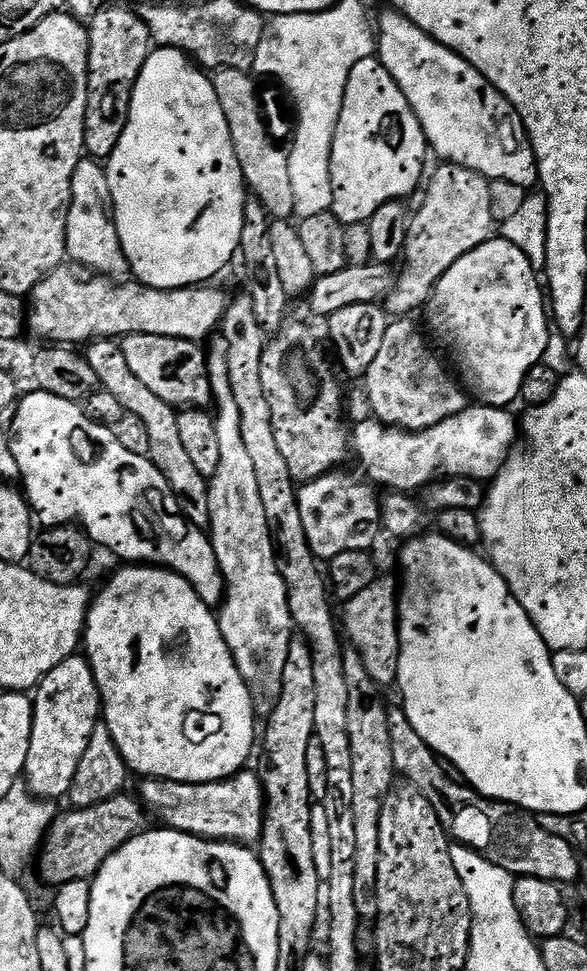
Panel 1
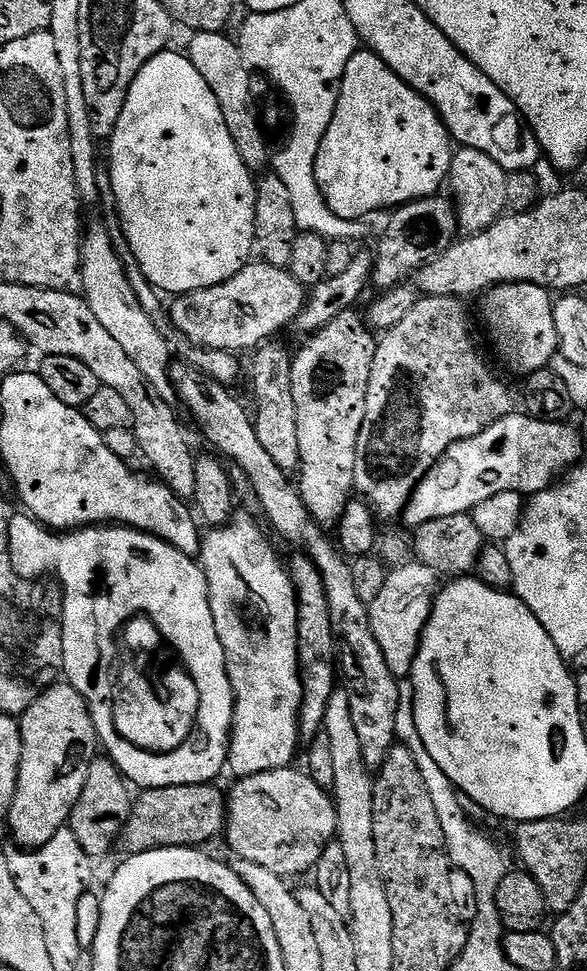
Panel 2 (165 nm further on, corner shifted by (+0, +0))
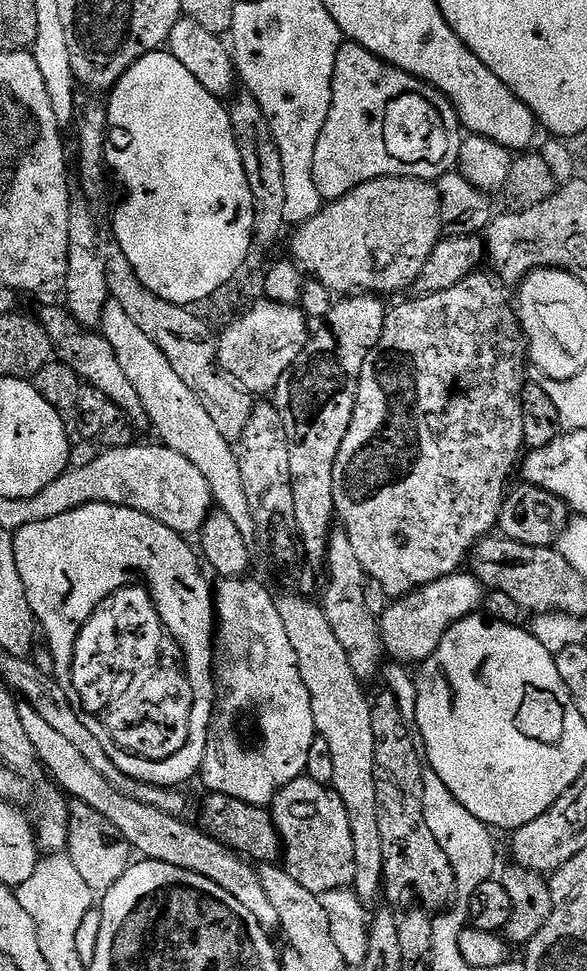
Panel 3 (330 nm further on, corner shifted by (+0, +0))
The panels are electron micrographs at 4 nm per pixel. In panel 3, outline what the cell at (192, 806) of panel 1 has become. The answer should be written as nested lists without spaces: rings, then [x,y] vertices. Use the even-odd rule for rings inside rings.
[[[301,778],[290,782],[274,797],[270,811],[282,841],[282,866],[290,878],[294,878],[294,882],[317,894],[351,885],[354,878],[354,837],[350,834],[350,818],[346,818],[346,806],[342,806],[342,798],[338,798],[335,790],[329,785]]]

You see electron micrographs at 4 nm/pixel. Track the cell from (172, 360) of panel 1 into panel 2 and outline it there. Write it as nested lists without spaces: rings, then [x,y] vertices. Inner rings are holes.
[[[187,362],[173,363],[170,368],[172,387],[176,389],[179,403],[184,403],[184,408],[196,419],[198,427],[204,431],[204,436],[225,456],[233,460],[244,471],[246,479],[252,483],[252,492],[260,503],[266,519],[272,523],[271,531],[281,536],[288,544],[293,544],[296,550],[312,559],[314,566],[318,568],[318,574],[322,576],[322,586],[326,588],[326,602],[330,606],[330,627],[334,630],[334,642],[336,643],[336,663],[339,675],[342,677],[342,690],[350,698],[350,718],[354,718],[354,730],[358,734],[358,743],[362,746],[362,758],[370,770],[378,770],[382,762],[386,762],[386,754],[397,744],[396,719],[398,718],[398,698],[400,697],[400,680],[386,666],[386,658],[382,658],[382,646],[378,646],[378,638],[374,638],[374,630],[370,630],[370,618],[368,617],[368,605],[358,598],[358,589],[354,586],[354,574],[352,565],[346,559],[345,553],[328,537],[329,533],[321,528],[313,516],[306,510],[306,506],[300,497],[300,489],[292,484],[287,475],[276,467],[276,463],[268,457],[266,450],[262,450],[262,444],[258,442],[258,436],[252,426],[252,416],[231,396],[225,385],[219,384],[214,378],[210,378],[205,372],[199,372],[195,366]]]

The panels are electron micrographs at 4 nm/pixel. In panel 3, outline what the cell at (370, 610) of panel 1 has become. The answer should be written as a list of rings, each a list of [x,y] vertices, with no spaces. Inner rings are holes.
[[[461,570],[452,576],[438,578],[408,596],[393,599],[388,609],[378,617],[380,641],[384,643],[385,653],[405,666],[416,666],[429,660],[448,630],[473,615],[483,605],[485,595],[480,581]]]

